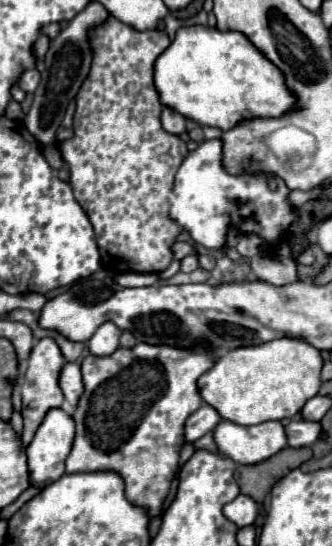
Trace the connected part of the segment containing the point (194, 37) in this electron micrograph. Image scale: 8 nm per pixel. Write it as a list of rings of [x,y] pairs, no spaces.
[[[188,26],[176,32],[168,52],[156,60],[156,90],[160,92],[160,102],[164,106],[176,108],[176,112],[202,126],[216,126],[220,130],[236,128],[240,122],[252,118],[280,118],[292,112],[298,104],[298,98],[286,86],[280,68],[272,64],[242,32],[220,32],[208,26]]]

